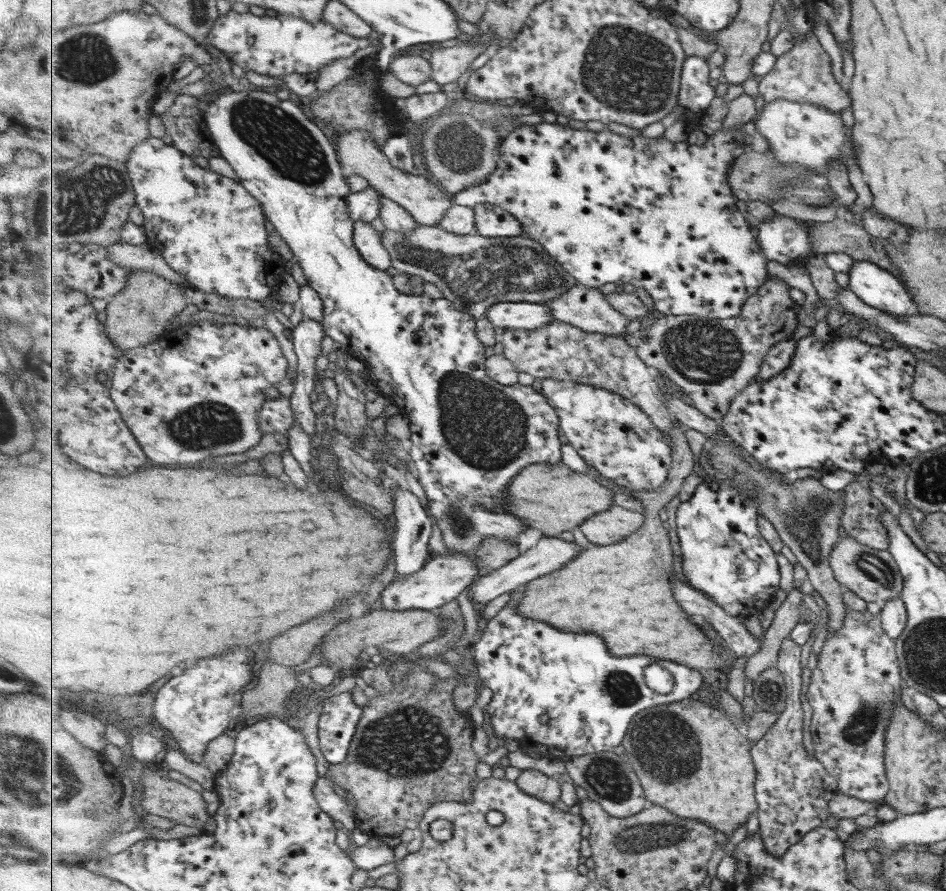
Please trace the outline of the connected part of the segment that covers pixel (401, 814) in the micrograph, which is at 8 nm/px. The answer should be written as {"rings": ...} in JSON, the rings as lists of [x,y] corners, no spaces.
{"rings":[[[426,668],[426,672],[412,676],[412,678],[405,679],[408,684],[404,688],[404,692],[382,693],[376,697],[370,697],[370,702],[366,706],[362,706],[364,710],[364,718],[361,720],[361,724],[358,729],[358,738],[354,740],[354,750],[350,752],[348,760],[344,764],[331,763],[327,777],[331,779],[331,782],[337,786],[340,785],[342,788],[349,790],[349,792],[355,797],[357,802],[357,820],[359,828],[367,833],[369,836],[394,836],[394,834],[400,834],[404,832],[406,828],[417,833],[421,828],[421,822],[424,820],[425,813],[434,807],[436,804],[444,803],[447,801],[454,801],[466,804],[472,804],[474,800],[474,788],[472,788],[472,782],[479,781],[478,778],[478,767],[480,762],[484,761],[485,758],[476,752],[474,741],[475,741],[475,730],[477,726],[470,716],[463,714],[460,707],[454,704],[454,696],[452,695],[453,690],[456,690],[458,686],[458,680],[449,678],[448,676],[438,676],[432,669]]]}

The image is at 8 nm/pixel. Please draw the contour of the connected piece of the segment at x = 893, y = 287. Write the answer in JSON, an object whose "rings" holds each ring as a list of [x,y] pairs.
{"rings":[[[854,261],[849,270],[849,289],[854,291],[866,304],[890,313],[895,317],[920,315],[918,307],[908,290],[896,275],[870,261]]]}

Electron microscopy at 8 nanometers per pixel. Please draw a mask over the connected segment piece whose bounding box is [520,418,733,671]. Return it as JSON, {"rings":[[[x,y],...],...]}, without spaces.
{"rings":[[[674,418],[674,423],[676,423],[676,430],[674,430],[674,441],[673,443],[673,457],[674,464],[673,469],[671,470],[669,480],[666,481],[665,485],[662,485],[658,490],[632,490],[630,488],[626,488],[625,486],[618,485],[621,490],[629,491],[631,494],[635,495],[642,501],[642,505],[645,506],[646,509],[646,525],[638,530],[637,534],[630,536],[628,539],[623,542],[614,544],[614,545],[591,545],[586,551],[578,557],[578,560],[574,560],[574,562],[570,562],[570,566],[566,566],[565,569],[558,570],[557,572],[547,574],[545,577],[538,578],[538,580],[534,580],[530,583],[527,588],[526,600],[522,602],[520,606],[521,614],[524,614],[526,618],[542,618],[544,622],[554,622],[554,626],[558,626],[560,630],[578,630],[578,632],[586,632],[586,630],[594,630],[596,634],[602,634],[602,638],[606,638],[606,642],[610,642],[610,650],[614,650],[614,654],[618,654],[618,656],[622,656],[622,654],[648,654],[652,658],[656,658],[656,660],[674,660],[676,663],[684,663],[686,666],[693,667],[698,670],[710,670],[715,669],[719,670],[719,668],[723,668],[728,662],[728,659],[733,656],[729,653],[729,648],[726,649],[726,653],[723,655],[718,655],[718,653],[714,652],[714,648],[716,648],[716,644],[712,641],[706,633],[700,629],[700,627],[696,626],[694,622],[692,622],[692,618],[690,618],[690,614],[688,612],[684,612],[682,610],[682,606],[678,604],[678,600],[676,600],[676,596],[674,596],[674,588],[672,588],[672,572],[674,572],[674,548],[672,548],[672,538],[670,538],[669,527],[667,523],[664,523],[664,519],[660,518],[660,510],[662,510],[665,506],[668,506],[676,496],[680,496],[681,490],[685,488],[685,482],[694,474],[694,466],[696,466],[696,460],[694,460],[694,450],[692,450],[692,446],[690,446],[690,440],[688,440],[688,436],[686,436],[687,426],[681,421]]]}

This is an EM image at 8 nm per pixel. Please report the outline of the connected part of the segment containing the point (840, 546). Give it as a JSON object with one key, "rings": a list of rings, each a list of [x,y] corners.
{"rings":[[[853,536],[838,538],[829,563],[832,564],[834,578],[844,590],[851,590],[866,603],[882,604],[890,599],[898,599],[902,594],[904,579],[894,557],[888,551],[878,551],[858,542]]]}

